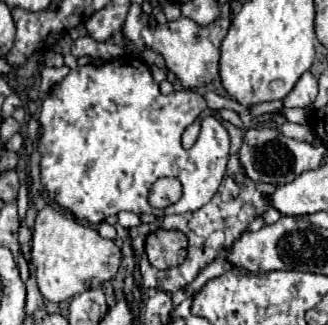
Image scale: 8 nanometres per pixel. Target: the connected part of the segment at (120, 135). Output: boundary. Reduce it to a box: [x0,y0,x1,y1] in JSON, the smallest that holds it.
[37,55,229,225]

